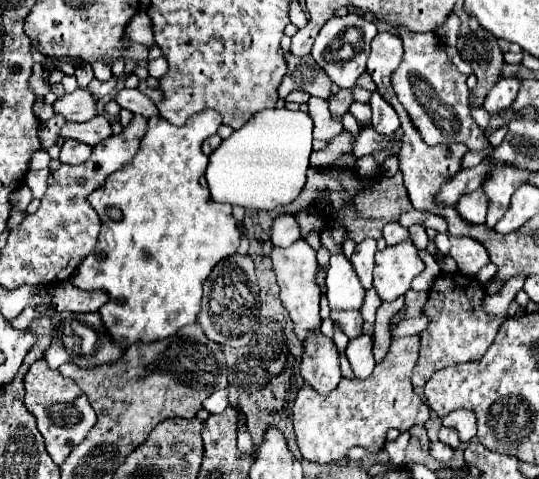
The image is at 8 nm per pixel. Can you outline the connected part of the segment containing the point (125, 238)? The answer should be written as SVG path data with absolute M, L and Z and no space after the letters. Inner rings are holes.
M202 110L188 118L184 126L174 126L162 116L150 118L148 132L142 138L136 158L122 170L116 170L116 174L110 174L104 186L88 196L90 206L100 214L102 232L96 248L82 260L70 282L76 288L104 290L110 296L108 304L100 308L102 322L110 336L124 348L136 342L168 338L176 334L178 328L196 322L206 278L220 260L234 256L238 250L242 230L232 216L232 206L214 202L208 188L198 182L198 176L202 176L208 166L208 158L200 146L208 136L216 134L218 126L222 124L220 118L222 116L218 116L216 110ZM110 206L122 210L124 216L120 222L114 222L106 216Z

